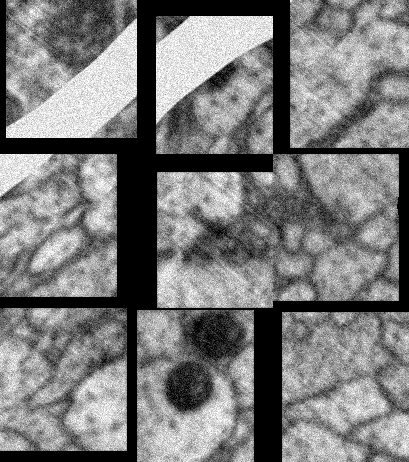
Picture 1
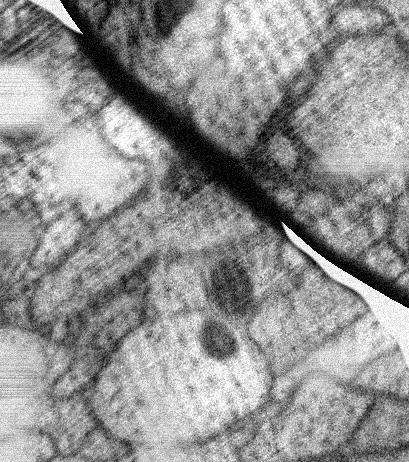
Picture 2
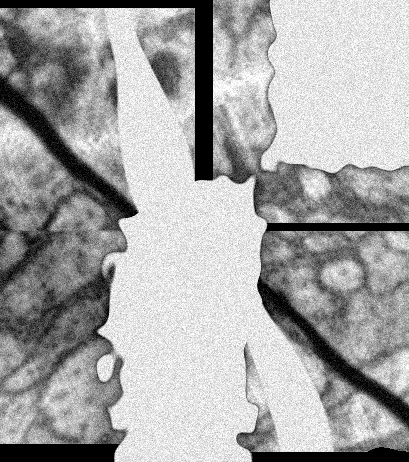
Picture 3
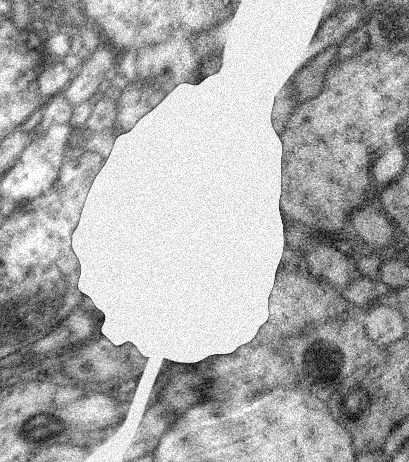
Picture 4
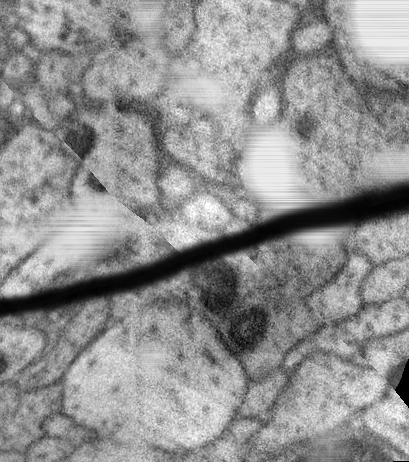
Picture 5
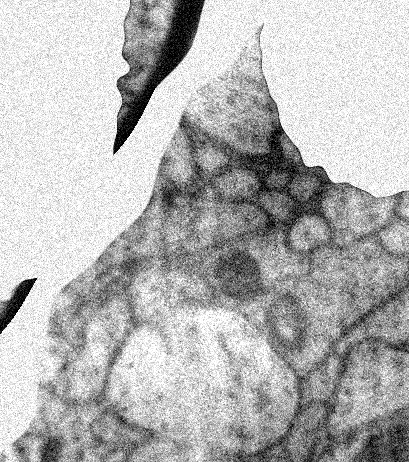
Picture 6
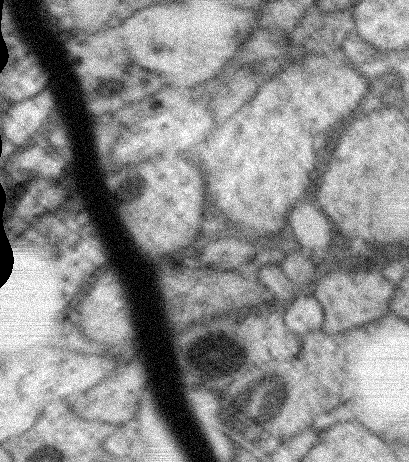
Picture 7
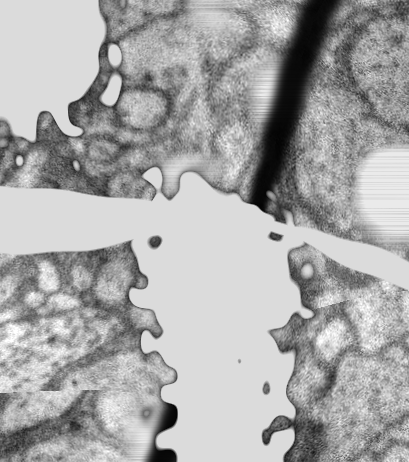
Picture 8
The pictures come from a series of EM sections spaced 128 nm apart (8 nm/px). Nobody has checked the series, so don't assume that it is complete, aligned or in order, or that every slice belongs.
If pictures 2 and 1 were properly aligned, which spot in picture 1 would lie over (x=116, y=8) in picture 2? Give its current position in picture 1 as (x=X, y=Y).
(x=113, y=0)

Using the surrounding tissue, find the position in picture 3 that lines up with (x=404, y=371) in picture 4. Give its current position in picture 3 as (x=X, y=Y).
(x=362, y=323)

